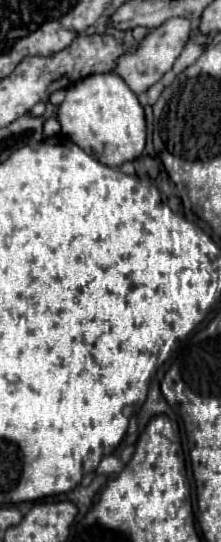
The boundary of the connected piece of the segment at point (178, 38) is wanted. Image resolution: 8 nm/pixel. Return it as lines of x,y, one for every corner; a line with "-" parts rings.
174,17
166,23
162,23
160,27
152,29
142,41
140,41
140,47
132,53
126,53
126,57
122,57
122,61
118,61
118,69
114,69
126,83
128,87
140,95
144,91
148,91
150,85
154,85
158,79
162,79
164,73
168,73
176,59
180,57
182,49
186,47
188,39
190,39
190,31
192,31
192,25
188,19
184,17

